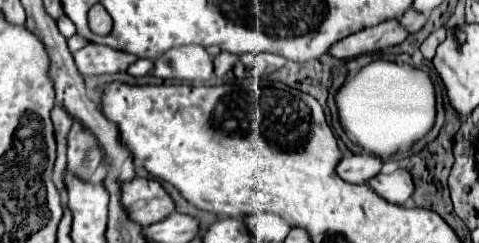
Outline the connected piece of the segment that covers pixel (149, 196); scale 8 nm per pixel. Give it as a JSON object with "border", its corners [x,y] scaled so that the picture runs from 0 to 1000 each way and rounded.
{"border":[[[273,737],[253,761],[253,844],[286,926],[319,926],[365,868],[349,786],[324,737]]]}

